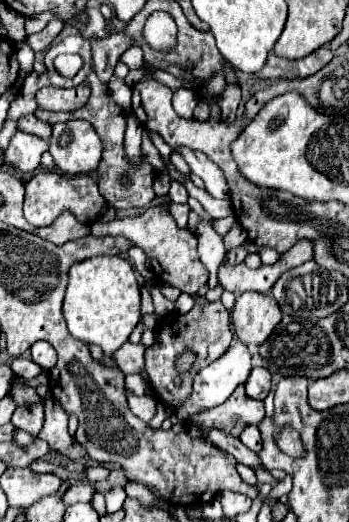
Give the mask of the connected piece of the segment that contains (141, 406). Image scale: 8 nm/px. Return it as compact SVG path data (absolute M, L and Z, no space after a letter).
M126 393L126 397L128 397L128 405L136 417L140 417L142 421L150 421L154 417L156 401L152 397L136 397L132 393Z

